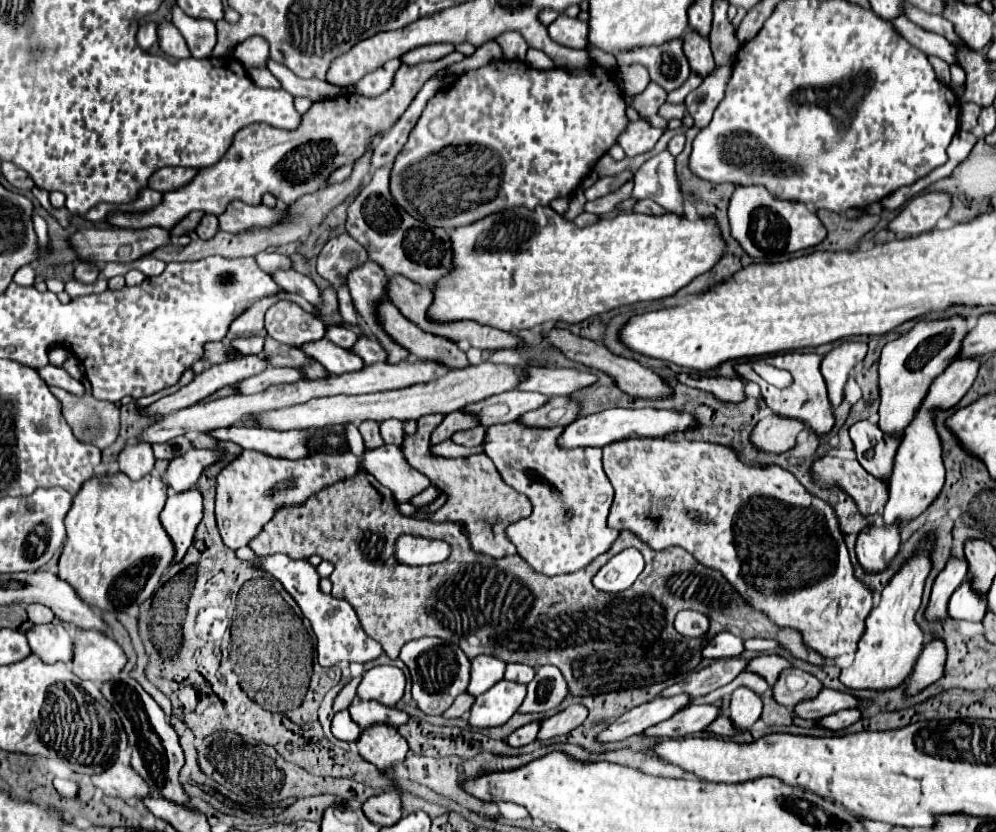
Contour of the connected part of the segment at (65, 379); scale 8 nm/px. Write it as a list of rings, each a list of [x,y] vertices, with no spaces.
[[[47,365],[47,367],[41,367],[37,371],[41,375],[41,379],[47,383],[47,385],[55,385],[55,387],[61,387],[73,395],[83,395],[85,389],[81,385],[81,381],[73,379],[65,369],[59,369],[59,367],[53,367],[53,365]]]

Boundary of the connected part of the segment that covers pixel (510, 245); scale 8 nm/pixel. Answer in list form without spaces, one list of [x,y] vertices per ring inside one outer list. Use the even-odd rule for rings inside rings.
[[[511,207],[509,211],[499,211],[497,215],[487,215],[485,219],[479,219],[477,223],[465,225],[465,227],[457,227],[449,231],[451,237],[451,247],[453,247],[453,271],[449,277],[439,279],[433,287],[435,299],[427,311],[427,319],[431,321],[475,321],[481,325],[489,325],[489,327],[497,327],[501,331],[511,333],[513,329],[521,331],[521,329],[533,329],[539,323],[545,321],[565,321],[565,323],[581,323],[593,315],[601,315],[607,313],[611,309],[623,307],[623,305],[633,305],[639,301],[655,301],[655,299],[663,299],[663,297],[671,297],[675,295],[679,289],[683,289],[685,285],[689,285],[689,281],[693,281],[697,275],[707,273],[709,269],[713,269],[713,265],[721,259],[723,253],[723,239],[719,233],[719,227],[715,225],[715,221],[709,219],[697,219],[697,221],[689,221],[685,217],[677,217],[671,213],[653,217],[653,215],[641,215],[641,213],[621,213],[613,219],[599,219],[593,225],[587,227],[577,227],[573,221],[567,221],[563,215],[555,213],[551,207],[535,207],[533,211],[525,209],[525,207]]]

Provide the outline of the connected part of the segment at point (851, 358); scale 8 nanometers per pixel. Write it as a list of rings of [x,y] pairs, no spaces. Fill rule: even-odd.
[[[841,341],[839,347],[829,351],[821,361],[821,373],[827,383],[829,401],[837,407],[843,401],[843,387],[847,383],[849,371],[865,359],[867,343],[863,341]]]

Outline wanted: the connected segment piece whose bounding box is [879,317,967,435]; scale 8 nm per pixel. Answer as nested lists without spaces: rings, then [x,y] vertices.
[[[951,317],[943,321],[919,321],[907,335],[887,343],[879,359],[879,385],[881,407],[879,427],[885,433],[903,433],[911,423],[917,407],[929,391],[931,381],[941,375],[961,349],[961,341],[967,333],[963,317]]]

